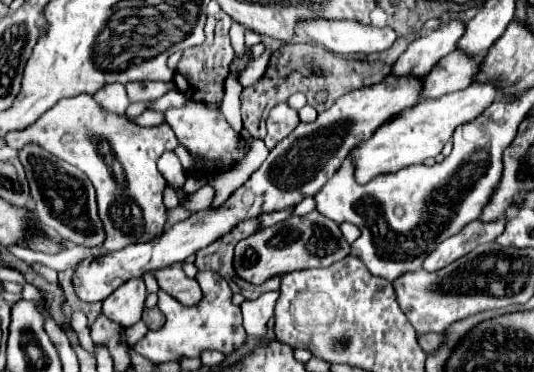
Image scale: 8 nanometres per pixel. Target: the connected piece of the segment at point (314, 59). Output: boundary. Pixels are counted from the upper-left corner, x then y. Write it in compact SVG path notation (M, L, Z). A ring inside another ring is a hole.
M290 45L288 47L288 73L278 71L276 67L268 67L264 77L242 91L240 101L242 101L242 121L244 121L244 129L252 129L252 131L266 131L264 129L264 121L266 121L266 113L280 101L286 101L292 93L302 91L308 101L312 101L316 97L316 93L324 91L326 93L326 101L322 103L324 109L328 109L338 97L342 97L344 93L350 93L352 89L364 89L368 85L376 85L382 79L386 79L390 73L390 65L386 63L366 63L366 61L346 61L340 59L336 55L332 55L330 51L322 49L322 47L310 47L310 45Z

